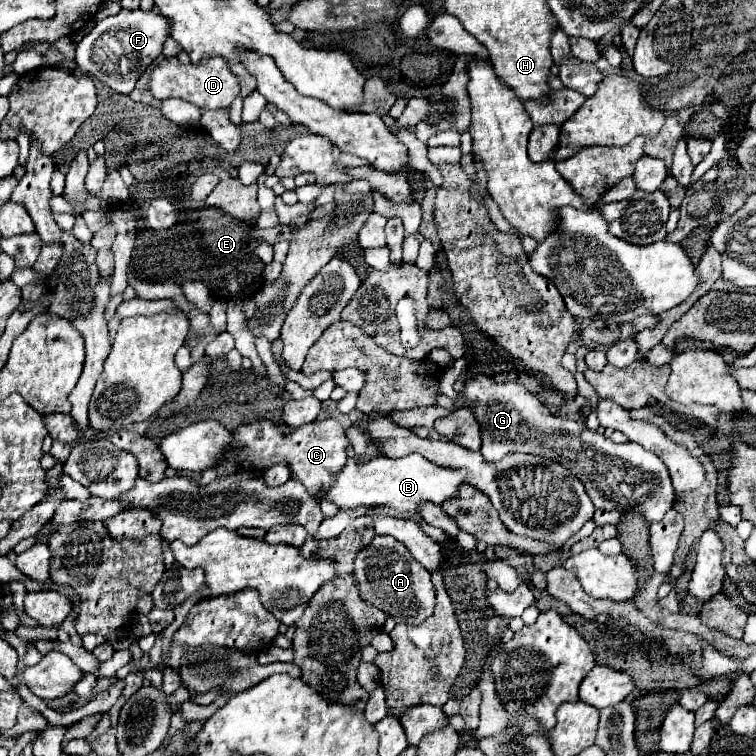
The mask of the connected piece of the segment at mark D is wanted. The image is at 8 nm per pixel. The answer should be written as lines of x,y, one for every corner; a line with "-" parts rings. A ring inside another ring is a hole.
165,58
159,66
155,66
149,82
149,90
155,98
183,98
187,102
197,104
199,108
227,108
239,96
239,80
229,70
229,64
223,58
207,58
201,64
181,64
177,58

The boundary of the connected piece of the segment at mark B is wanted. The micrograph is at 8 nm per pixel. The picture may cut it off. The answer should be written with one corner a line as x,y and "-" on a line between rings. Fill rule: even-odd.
409,454
405,458
387,458
375,456
371,460
363,460
359,456
347,458
341,472
335,476
333,484
319,492
319,498
333,502
339,510
351,510
357,506
365,508
393,508
397,512
417,514
425,504
445,504
459,492
459,486
465,484
467,470
451,470
437,466
423,458
421,454

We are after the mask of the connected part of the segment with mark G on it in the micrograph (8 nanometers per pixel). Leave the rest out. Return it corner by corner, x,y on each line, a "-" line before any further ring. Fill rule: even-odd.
473,374
465,382
465,386
461,388
459,394
463,394
467,400
475,402
475,406
471,406
471,410
473,410
475,420
481,426
481,454
487,462
499,462
505,454
511,454
511,452
523,452
523,454
551,458
551,460
559,462
561,466
567,466
583,482
595,508
619,510
621,514
625,514
627,510
639,510
639,514
643,514
649,522
661,520
665,516
665,512
673,506
675,490
671,486
669,472
667,472
663,460
659,460
659,456
651,454
643,446
633,444
633,442
615,444
609,438
597,434
597,432
591,432
583,422
553,416
523,384
517,384
517,382
499,382
497,384
487,374

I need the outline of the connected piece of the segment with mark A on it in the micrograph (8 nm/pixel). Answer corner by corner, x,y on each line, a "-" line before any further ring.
375,536
371,546
363,548
355,558
355,576
361,596
373,606
387,612
395,622
419,624
433,614
435,586
431,574
419,566
411,552
391,536

